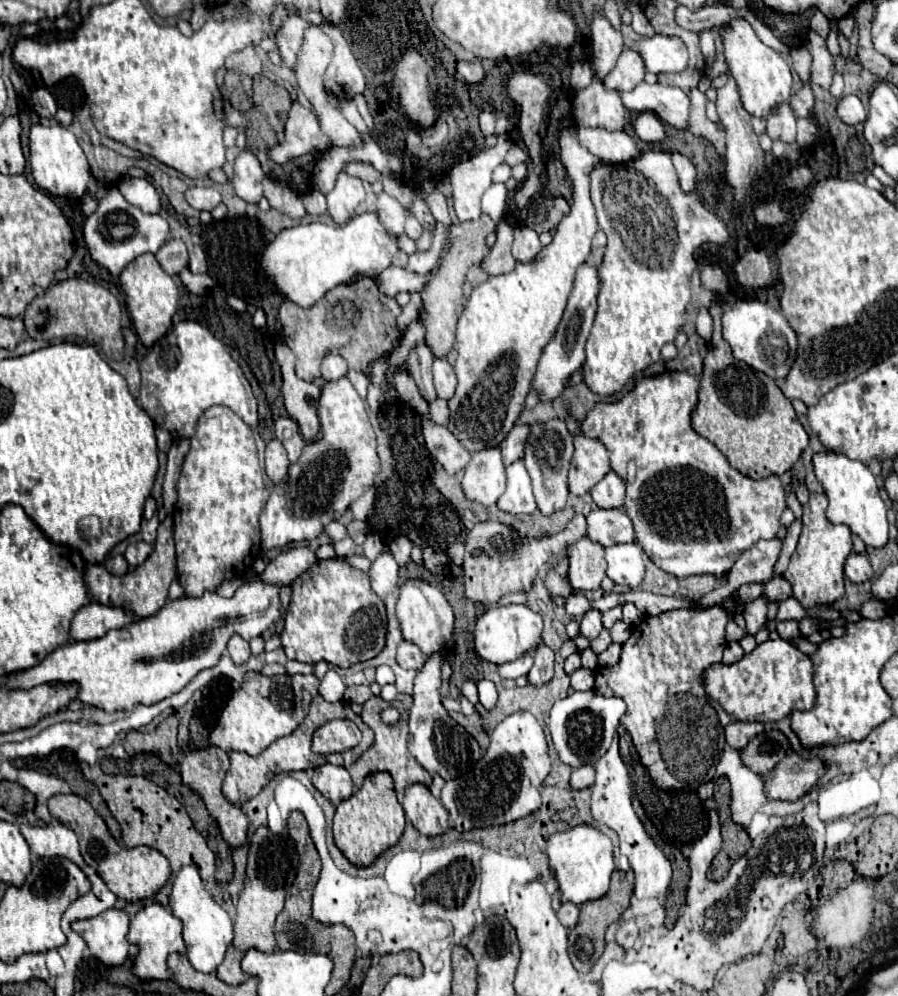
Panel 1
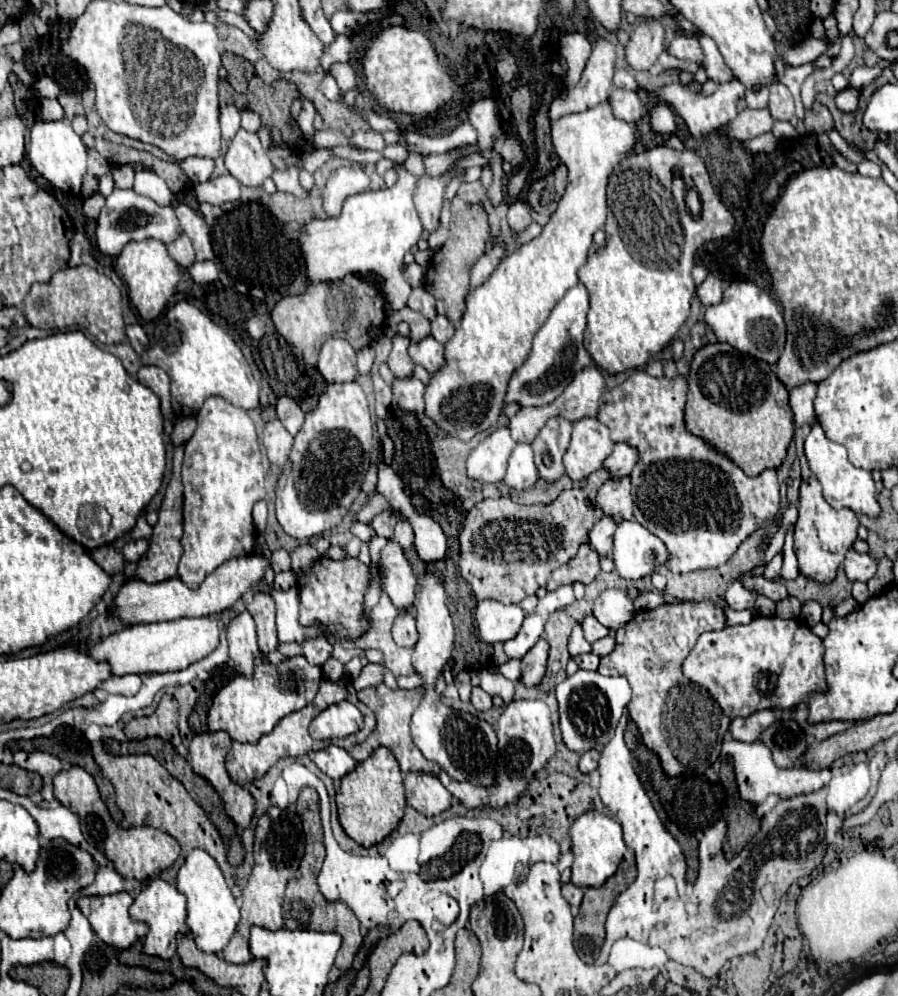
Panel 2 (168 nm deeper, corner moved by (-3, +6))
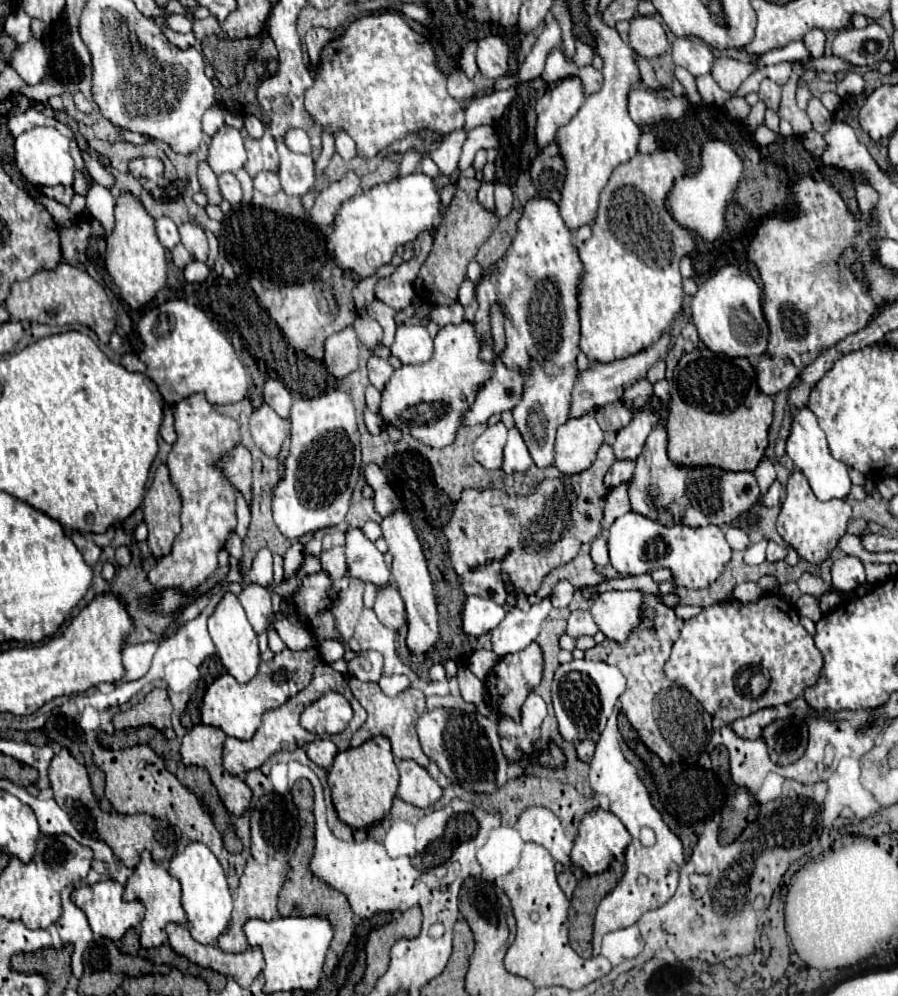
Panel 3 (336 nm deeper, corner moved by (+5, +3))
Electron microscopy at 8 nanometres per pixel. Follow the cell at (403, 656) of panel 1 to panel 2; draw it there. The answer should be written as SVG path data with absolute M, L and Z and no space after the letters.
M402 610L396 616L396 622L392 626L392 636L394 636L396 644L400 644L400 646L412 648L416 644L418 630L416 630L416 622L414 622L414 614L410 610Z

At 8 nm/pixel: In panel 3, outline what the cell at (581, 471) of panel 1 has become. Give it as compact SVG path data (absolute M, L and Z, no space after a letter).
M592 413L578 419L570 417L556 435L554 467L562 475L582 473L592 467L602 443L604 431L598 427Z

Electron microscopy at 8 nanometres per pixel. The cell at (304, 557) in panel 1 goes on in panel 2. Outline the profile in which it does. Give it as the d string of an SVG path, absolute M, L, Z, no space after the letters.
M244 556L244 558L232 558L224 562L224 566L218 566L208 578L200 584L198 590L190 590L180 578L168 578L164 582L146 584L140 578L128 580L120 592L114 596L112 606L116 610L116 616L120 616L128 624L142 624L142 622L162 622L162 620L178 620L178 618L200 618L208 614L220 614L228 608L232 608L240 596L244 596L256 580L264 576L264 568L270 562L260 556Z

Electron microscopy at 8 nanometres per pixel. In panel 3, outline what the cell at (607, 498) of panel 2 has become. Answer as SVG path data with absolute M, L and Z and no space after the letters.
M614 461L614 465L610 467L610 471L604 477L604 487L612 491L618 485L630 481L632 473L634 473L634 461Z

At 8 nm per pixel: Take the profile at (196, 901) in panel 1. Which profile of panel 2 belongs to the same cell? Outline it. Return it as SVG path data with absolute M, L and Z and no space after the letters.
M196 848L186 856L186 862L178 870L178 890L188 898L186 924L194 934L196 946L204 952L220 954L236 930L236 924L240 920L240 908L224 880L220 866L206 850Z

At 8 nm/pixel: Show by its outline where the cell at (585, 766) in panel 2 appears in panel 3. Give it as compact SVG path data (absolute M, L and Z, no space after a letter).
M580 741L580 743L576 743L576 753L578 753L580 761L590 763L592 755L594 755L594 743L592 741Z

